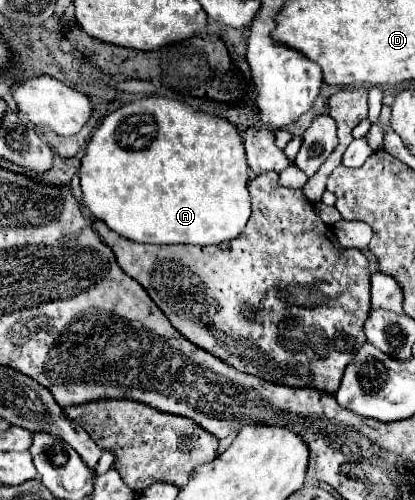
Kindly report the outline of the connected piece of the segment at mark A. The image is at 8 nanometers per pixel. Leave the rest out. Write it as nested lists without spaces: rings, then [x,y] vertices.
[[[151,96],[111,112],[93,132],[81,160],[83,204],[95,220],[105,222],[119,236],[141,244],[213,246],[235,240],[249,220],[247,158],[237,128],[215,114],[195,112],[177,100]]]

